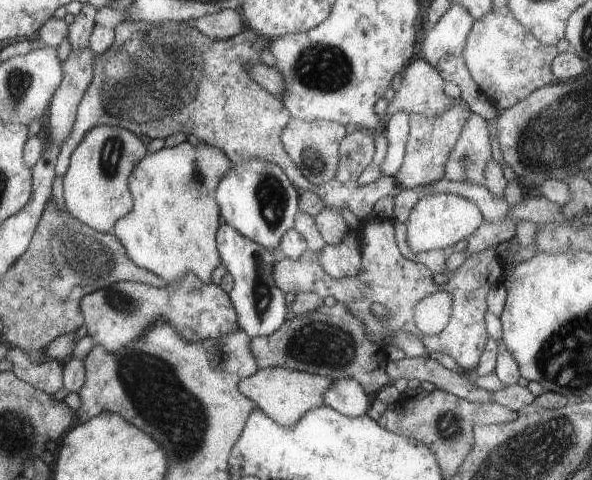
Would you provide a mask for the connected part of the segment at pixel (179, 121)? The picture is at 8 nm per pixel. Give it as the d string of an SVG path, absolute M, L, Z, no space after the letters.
M121 21L113 31L113 45L105 53L93 55L95 77L77 107L71 137L67 137L59 149L55 161L57 177L67 173L71 153L81 139L93 127L109 125L129 129L149 139L175 137L175 133L193 135L199 143L223 149L233 165L243 165L251 159L279 165L299 193L313 191L327 209L349 209L359 221L369 219L375 201L397 197L405 191L395 177L385 175L371 185L361 185L357 181L339 183L333 179L315 187L299 173L281 141L281 133L291 121L289 109L283 105L281 97L257 85L247 71L251 63L259 65L259 53L265 47L269 49L269 41L255 31L245 27L227 41L205 37L195 25L185 23L151 25L147 21Z

